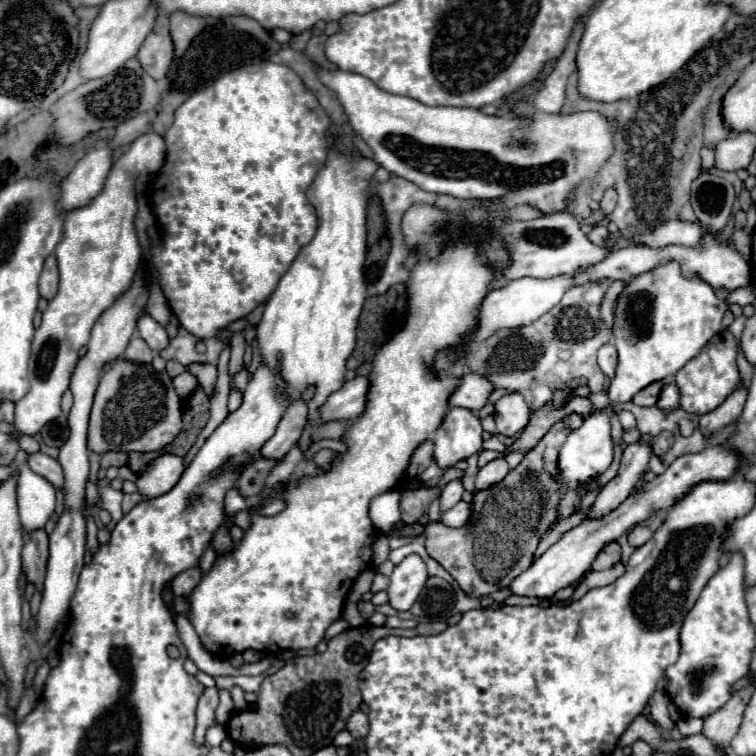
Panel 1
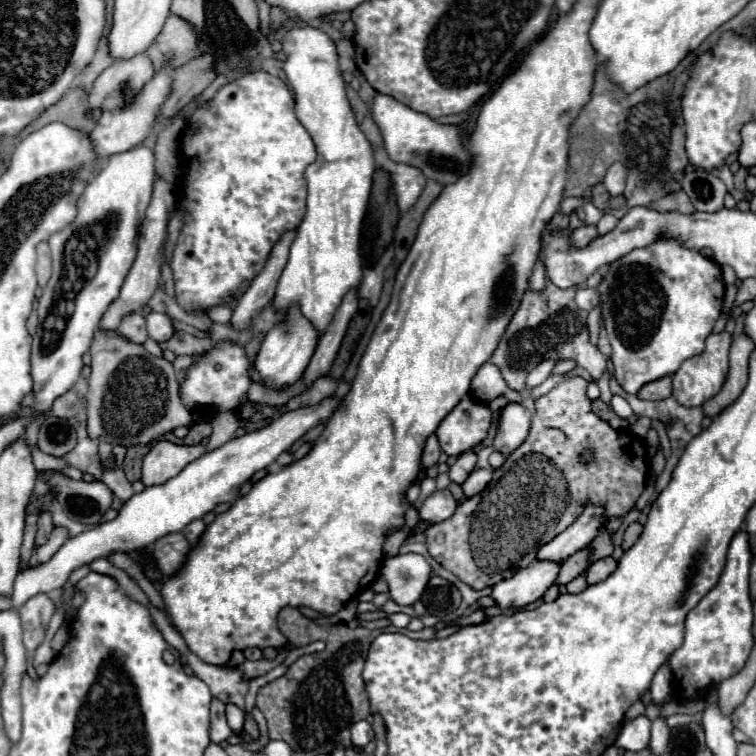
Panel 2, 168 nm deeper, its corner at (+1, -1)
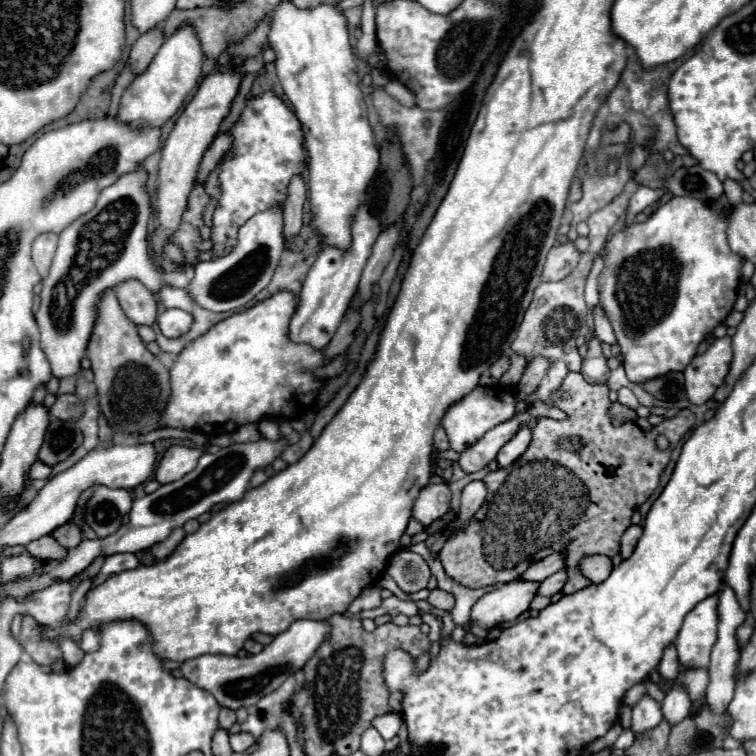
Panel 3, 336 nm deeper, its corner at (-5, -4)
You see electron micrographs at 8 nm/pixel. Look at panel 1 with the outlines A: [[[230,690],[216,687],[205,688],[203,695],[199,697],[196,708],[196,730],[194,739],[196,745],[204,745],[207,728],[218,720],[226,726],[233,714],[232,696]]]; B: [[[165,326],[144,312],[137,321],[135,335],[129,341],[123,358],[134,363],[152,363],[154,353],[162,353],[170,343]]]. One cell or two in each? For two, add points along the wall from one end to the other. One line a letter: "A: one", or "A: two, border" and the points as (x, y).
A: two, border (219, 688), (217, 690), (219, 700), (215, 711), (216, 719)
B: two, border (136, 333), (146, 342), (154, 352)

